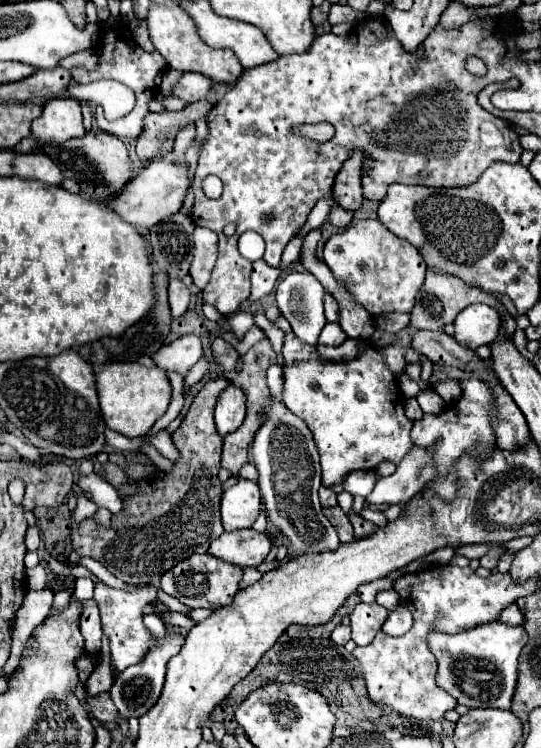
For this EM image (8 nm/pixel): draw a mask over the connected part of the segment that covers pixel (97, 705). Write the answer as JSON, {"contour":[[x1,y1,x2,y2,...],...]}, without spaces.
{"contour":[[100,693,98,697,88,697,92,713,96,719,100,719,102,723,110,723,110,721,118,721,118,711,110,699,110,693]]}

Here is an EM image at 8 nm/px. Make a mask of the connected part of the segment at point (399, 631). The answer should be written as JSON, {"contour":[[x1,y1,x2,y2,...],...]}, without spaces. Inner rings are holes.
{"contour":[[398,605,394,611,388,613,388,619,384,621,384,631,392,637,400,637,404,635,408,629,412,627,412,613,404,607,404,605]]}

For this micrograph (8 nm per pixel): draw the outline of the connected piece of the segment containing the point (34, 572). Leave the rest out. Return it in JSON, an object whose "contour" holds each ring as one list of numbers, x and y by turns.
{"contour":[[38,565,36,569,28,569,26,575,28,575,30,589,44,589,48,585,48,575,46,575,42,565]]}

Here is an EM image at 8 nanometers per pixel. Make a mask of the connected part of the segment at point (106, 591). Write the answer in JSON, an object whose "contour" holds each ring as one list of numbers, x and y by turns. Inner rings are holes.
{"contour":[[96,581,96,589,94,589,94,601,100,609,100,617,102,617,102,629,104,633,110,637,110,655,114,661,114,667,118,671,124,671,126,667,140,663,144,659,144,655,158,645,158,641,154,639,154,635,144,627,142,623,142,609,152,603,158,595,158,587,156,585,136,585,130,591,126,589,114,589,108,587,102,581]]}

